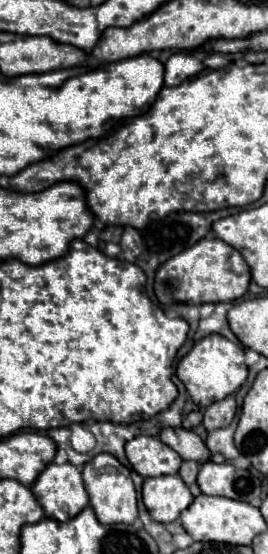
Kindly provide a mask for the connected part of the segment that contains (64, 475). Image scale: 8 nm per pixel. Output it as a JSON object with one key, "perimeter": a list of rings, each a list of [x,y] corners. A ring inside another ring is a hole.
{"perimeter":[[[71,463],[47,465],[31,491],[41,503],[45,515],[55,521],[69,521],[89,505],[81,471]]]}

